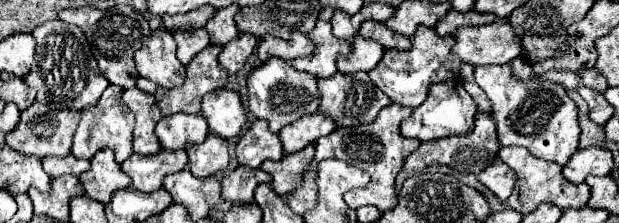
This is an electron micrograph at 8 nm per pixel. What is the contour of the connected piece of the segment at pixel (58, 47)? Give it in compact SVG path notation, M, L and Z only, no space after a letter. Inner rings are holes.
M54 19L36 27L32 35L36 39L36 59L24 81L36 89L36 101L52 105L56 109L76 111L88 105L96 105L102 91L108 87L108 81L102 77L102 71L98 69L80 27Z

